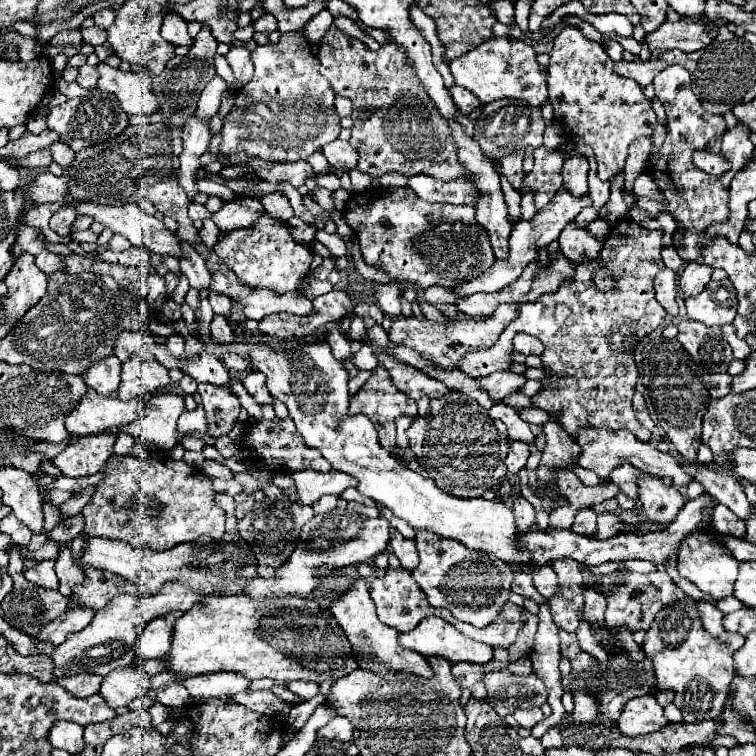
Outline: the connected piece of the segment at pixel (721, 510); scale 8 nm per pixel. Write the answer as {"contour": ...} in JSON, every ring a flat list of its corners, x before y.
{"contour":[[724,504,716,506,716,516,712,516,712,526,714,526,714,530,718,530,722,534,730,534,730,536,738,536,738,538,746,536,746,524,742,520,738,520]]}

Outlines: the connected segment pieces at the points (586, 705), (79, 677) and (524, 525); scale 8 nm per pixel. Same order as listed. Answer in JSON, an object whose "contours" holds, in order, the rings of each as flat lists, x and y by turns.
{"contours":[[[576,692,574,694,574,720,580,722,594,722,598,718,598,702,594,696]],[[76,674,76,676,68,676,68,678,60,680,58,684,76,698,88,698,92,694,98,694,102,680,104,678,96,676,96,674]],[[514,494,512,496,512,510,516,516,516,526,520,532,528,532,534,526,536,520,536,512,532,508,532,504,522,496,522,494]]]}

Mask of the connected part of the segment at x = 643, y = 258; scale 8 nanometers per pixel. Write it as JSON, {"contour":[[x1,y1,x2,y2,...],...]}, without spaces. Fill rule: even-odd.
{"contour":[[620,220,612,226,612,234,604,240,604,248,600,252,602,266,608,270,608,274,614,278,616,288,610,292,602,292,594,284,596,268,592,266,576,266,574,280,568,280,566,284,560,284,560,288,554,294,544,294,536,302,526,302,520,306,520,316,512,321,494,346,482,348,482,350,470,350,462,362,458,362,460,370,466,372,472,378,488,376,496,370,510,370,512,352,514,352,512,340,518,332,528,332,536,336,544,346,542,364,544,370,550,372,550,384,544,384,544,392,534,396,534,404,542,410,560,412,562,426,570,436,586,426,606,428,606,430,618,430,622,426,622,416,634,416,632,412,632,394,638,380,638,368,634,362,634,350,636,344,650,332,654,332,658,326,662,326,666,318,666,310,656,302,652,278,664,268,662,262,662,230,642,230,636,222],[524,316,530,318,528,326,520,326,525,322]]}

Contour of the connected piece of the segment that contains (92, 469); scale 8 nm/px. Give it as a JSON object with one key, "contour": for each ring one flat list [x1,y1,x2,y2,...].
{"contour":[[106,432,76,438,52,464,64,476,70,476,70,478,98,474,108,462,108,458,112,456,114,442,116,442,116,436]]}

